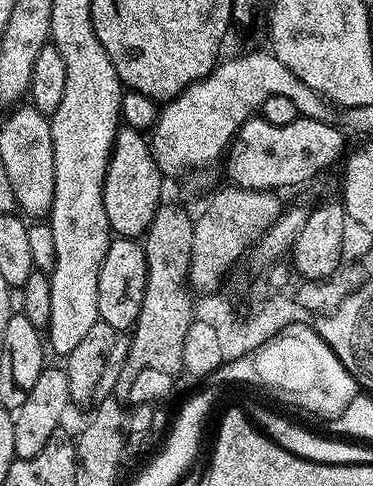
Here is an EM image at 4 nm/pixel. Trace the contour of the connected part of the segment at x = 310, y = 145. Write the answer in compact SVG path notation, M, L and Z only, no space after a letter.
M254 117L249 119L233 136L224 156L225 171L229 174L230 184L246 187L249 191L278 189L277 187L297 187L308 181L312 175L320 173L324 167L329 167L337 158L342 158L341 150L345 147L346 136L340 126L323 119L307 119L298 117L291 125L271 125L265 119Z

